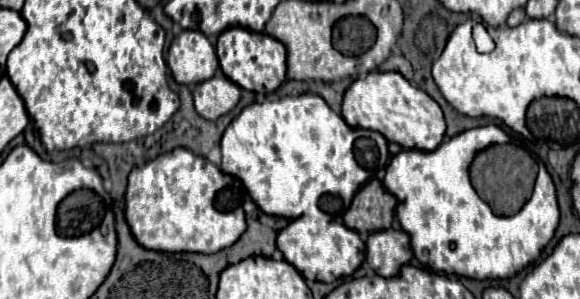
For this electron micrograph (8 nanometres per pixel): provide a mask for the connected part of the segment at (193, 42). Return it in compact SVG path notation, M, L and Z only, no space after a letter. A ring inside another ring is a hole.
M181 31L169 47L167 65L177 83L201 83L215 75L219 59L215 47L201 31Z

